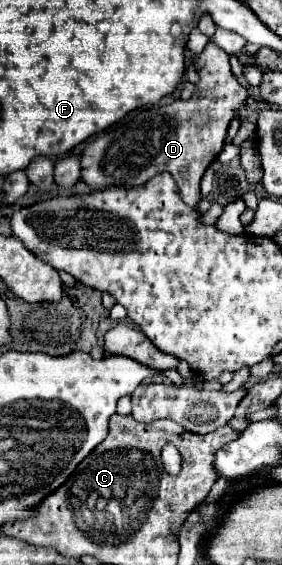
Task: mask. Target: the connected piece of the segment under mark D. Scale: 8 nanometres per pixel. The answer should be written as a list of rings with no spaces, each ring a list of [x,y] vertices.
[[[213,40],[195,56],[195,66],[201,80],[191,100],[175,100],[169,106],[135,110],[85,146],[81,154],[81,178],[91,192],[109,186],[141,186],[155,174],[169,172],[179,186],[183,202],[191,208],[197,206],[201,200],[201,178],[223,150],[229,122],[235,118],[235,112],[243,108],[249,94],[233,76],[229,54]]]

